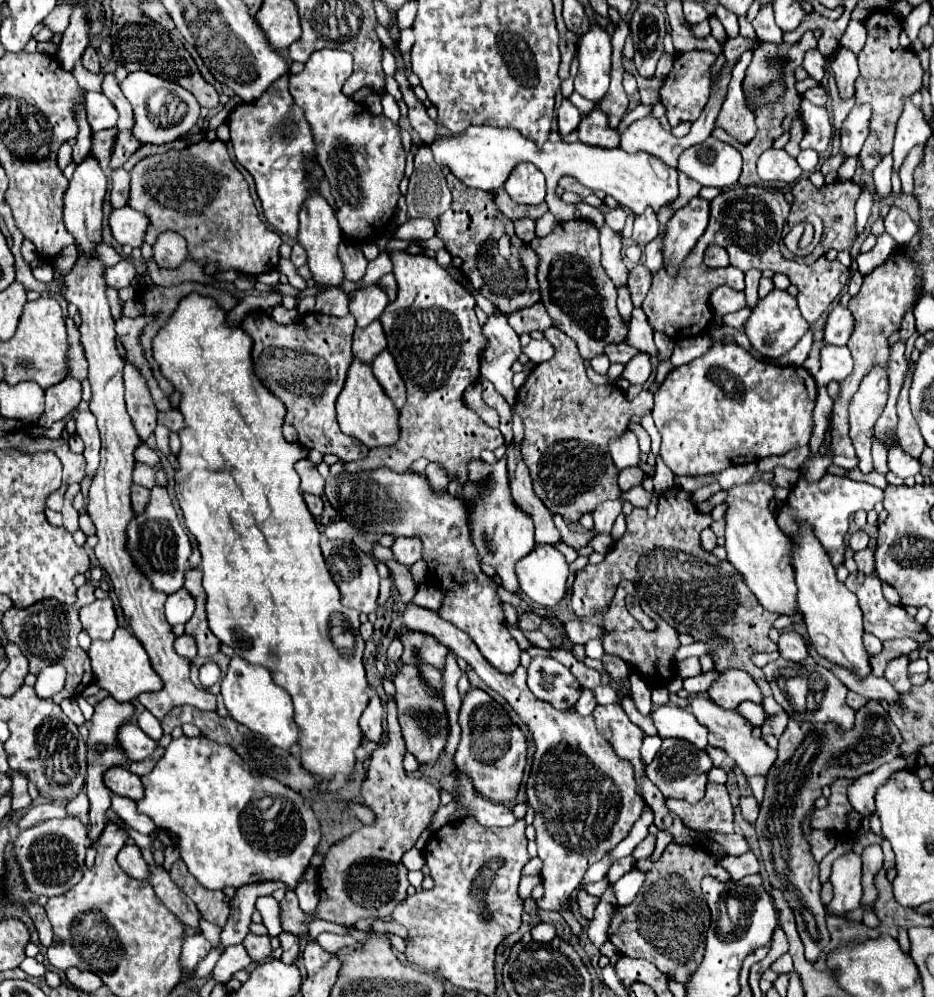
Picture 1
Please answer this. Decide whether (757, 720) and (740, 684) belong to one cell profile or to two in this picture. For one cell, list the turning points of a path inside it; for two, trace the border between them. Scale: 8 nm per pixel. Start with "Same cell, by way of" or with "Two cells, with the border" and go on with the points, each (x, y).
Two cells, with the border (735, 710), (743, 701), (746, 700), (761, 704)

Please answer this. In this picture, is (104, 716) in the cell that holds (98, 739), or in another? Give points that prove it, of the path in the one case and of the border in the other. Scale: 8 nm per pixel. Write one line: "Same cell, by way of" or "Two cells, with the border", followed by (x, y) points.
Same cell, by way of (99, 728)

